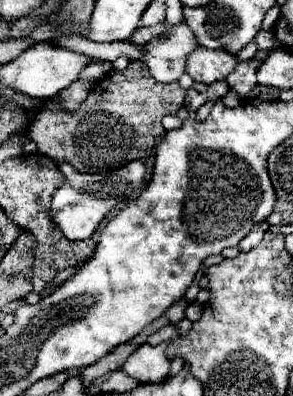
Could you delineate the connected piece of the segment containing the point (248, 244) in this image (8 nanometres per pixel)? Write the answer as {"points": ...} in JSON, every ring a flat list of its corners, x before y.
{"points":[[259,223,259,225,255,225,255,229,251,229,251,233,249,233,247,237,241,239,241,243,239,243,239,251,241,251,241,253,247,253,247,251,255,249,255,247,261,243,263,233,267,231,267,227,269,227,267,223]]}

